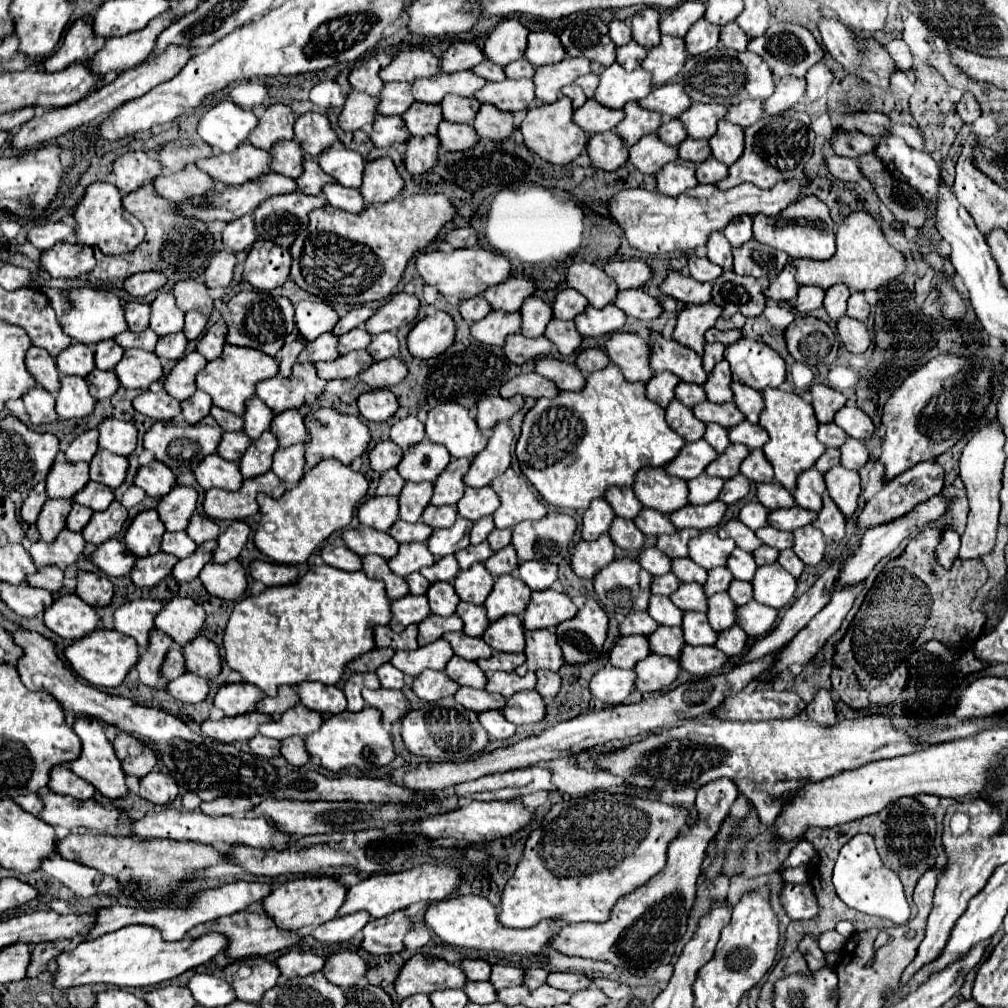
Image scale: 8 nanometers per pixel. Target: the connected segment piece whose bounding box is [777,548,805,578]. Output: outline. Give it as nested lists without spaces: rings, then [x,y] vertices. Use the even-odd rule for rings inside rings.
[[[787,548],[787,550],[781,550],[779,552],[779,558],[777,558],[777,562],[791,574],[791,576],[795,576],[795,578],[799,578],[799,574],[803,572],[803,562],[797,558],[797,554],[791,550],[791,548]]]

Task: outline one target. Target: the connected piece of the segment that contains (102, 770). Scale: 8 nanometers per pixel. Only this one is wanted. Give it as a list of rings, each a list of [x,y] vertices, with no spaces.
[[[79,716],[75,718],[75,724],[73,724],[73,730],[75,734],[81,738],[81,754],[77,760],[69,762],[69,768],[83,780],[87,780],[89,784],[95,786],[95,790],[99,790],[103,796],[107,798],[121,798],[127,794],[127,786],[125,786],[125,780],[123,780],[123,770],[121,770],[121,764],[113,752],[113,744],[105,738],[105,732],[101,728],[101,722],[95,720],[95,718],[89,718],[89,716]]]

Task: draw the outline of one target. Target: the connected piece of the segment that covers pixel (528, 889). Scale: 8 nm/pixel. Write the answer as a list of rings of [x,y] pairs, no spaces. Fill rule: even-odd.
[[[593,792],[589,796],[553,804],[539,826],[531,830],[525,842],[523,858],[515,874],[505,884],[501,894],[499,922],[507,928],[531,928],[545,918],[559,918],[565,924],[607,920],[615,900],[665,868],[667,848],[671,840],[675,840],[687,826],[687,820],[689,808],[685,806],[609,792]]]

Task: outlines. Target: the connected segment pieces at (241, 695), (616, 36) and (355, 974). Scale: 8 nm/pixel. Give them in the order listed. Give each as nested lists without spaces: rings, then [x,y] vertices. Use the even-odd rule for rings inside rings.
[[[239,682],[239,684],[221,684],[213,706],[221,708],[225,712],[225,716],[239,716],[245,712],[253,712],[255,704],[259,702],[263,694],[259,692],[259,688],[255,688],[253,684],[247,682]]]
[[[611,20],[609,22],[609,36],[617,46],[623,46],[631,40],[631,30],[629,24],[623,20]]]
[[[337,952],[327,956],[325,966],[323,966],[323,976],[341,988],[351,988],[351,984],[357,984],[357,980],[365,974],[367,964],[361,956],[357,956],[355,952]]]

